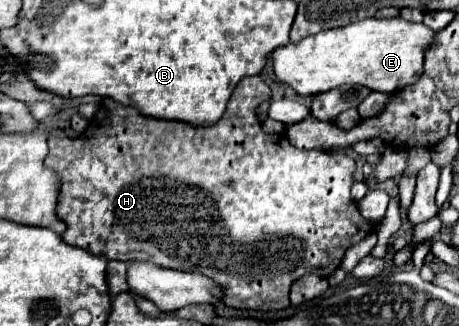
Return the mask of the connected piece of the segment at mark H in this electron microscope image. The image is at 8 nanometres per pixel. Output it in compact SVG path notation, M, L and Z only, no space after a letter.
M256 76L244 78L232 92L228 108L224 116L214 126L206 128L194 128L184 122L164 122L142 116L132 106L122 106L114 102L112 98L104 98L98 104L98 112L90 120L90 126L78 136L68 138L62 130L52 130L48 134L48 156L44 160L44 166L54 170L60 176L60 190L58 190L58 204L56 214L66 224L66 232L62 234L62 240L70 246L84 248L92 254L104 254L112 260L132 262L132 260L148 260L160 268L170 270L182 270L182 272L198 272L204 274L220 284L224 284L224 302L232 308L240 310L286 310L290 306L288 294L290 286L300 280L306 274L318 274L322 278L328 278L334 274L334 270L340 266L346 250L354 244L358 244L364 236L374 232L374 224L364 220L358 212L356 202L350 196L352 186L352 174L356 170L354 158L348 154L336 152L328 154L324 150L298 150L294 148L284 134L266 134L258 122L256 109L258 104L270 101L271 90L269 86Z

